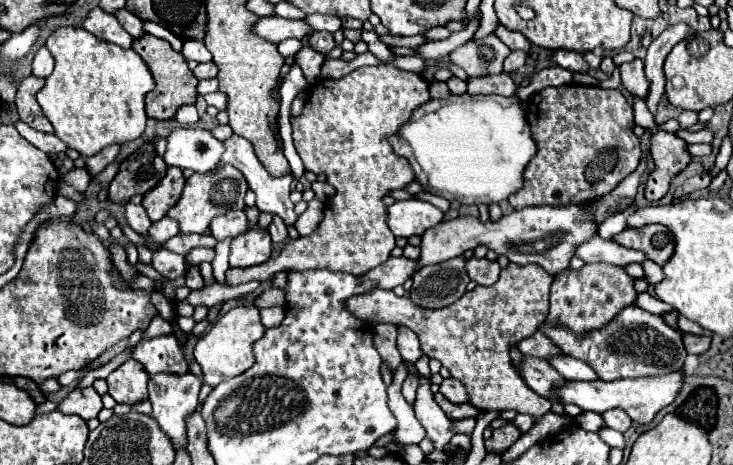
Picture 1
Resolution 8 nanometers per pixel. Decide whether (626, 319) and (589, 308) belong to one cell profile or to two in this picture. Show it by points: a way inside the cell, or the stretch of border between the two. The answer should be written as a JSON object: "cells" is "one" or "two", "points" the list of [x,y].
{"cells":"two","points":[[545,323],[556,327],[568,328],[575,336],[584,336],[589,332],[593,332],[593,330],[604,328],[627,306],[636,305]]}

